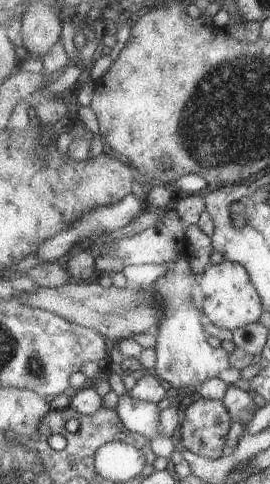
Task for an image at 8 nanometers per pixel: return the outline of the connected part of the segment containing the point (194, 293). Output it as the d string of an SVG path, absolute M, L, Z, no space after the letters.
M186 254L179 256L166 266L173 267L154 283L158 295L163 301L165 316L156 330L157 343L154 347L157 359L153 372L167 385L180 390L200 389L208 379L222 379L228 385L240 379L240 370L232 367L229 354L222 348L214 348L208 343L208 335L204 331L206 317L204 307L204 292L200 278Z

